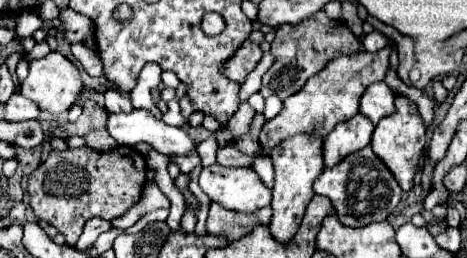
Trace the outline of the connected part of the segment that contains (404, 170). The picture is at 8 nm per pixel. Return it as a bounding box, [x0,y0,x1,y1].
[372,95,426,191]

